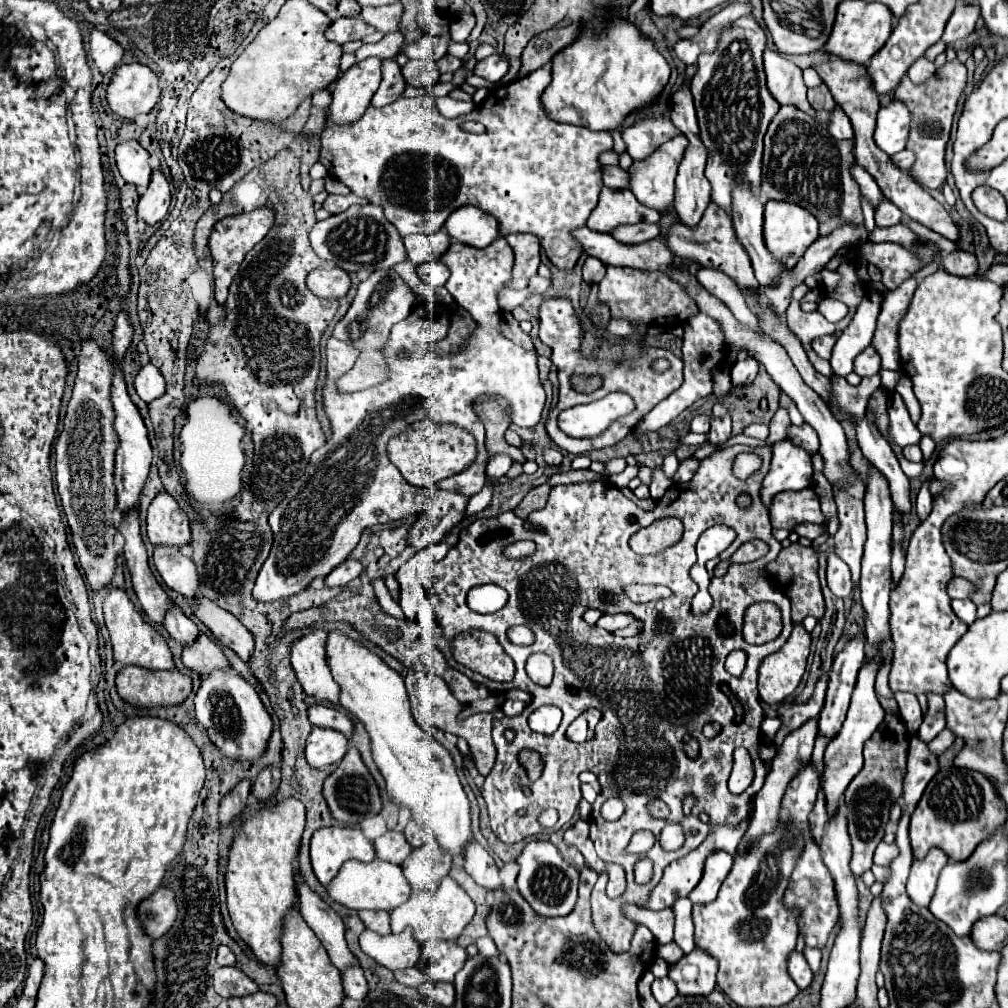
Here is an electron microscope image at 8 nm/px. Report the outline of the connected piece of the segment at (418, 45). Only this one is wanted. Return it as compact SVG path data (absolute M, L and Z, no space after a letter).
M425 34L419 40L405 46L403 52L405 52L407 58L437 62L439 58L443 58L447 54L447 42L449 42L449 38L445 38L445 36L429 36L429 34Z

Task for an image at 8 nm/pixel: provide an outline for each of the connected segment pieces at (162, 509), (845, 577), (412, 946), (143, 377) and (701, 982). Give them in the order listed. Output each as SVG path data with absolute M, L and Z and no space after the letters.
M159 492L149 506L147 538L153 546L181 548L191 542L189 518L167 492Z
M829 548L827 554L829 554L827 556L827 586L835 596L847 598L853 590L853 580L851 580L851 574L849 574L849 566L841 558L837 558L833 548Z
M407 928L403 934L379 936L371 930L365 930L359 938L361 950L371 956L377 964L389 970L403 970L415 966L421 956L421 946L413 936L413 930Z
M153 364L143 366L135 378L135 390L137 390L139 398L147 404L153 402L155 398L159 398L165 390L165 382L163 382L163 376L159 374L159 368L155 368Z
M693 948L675 964L669 964L669 978L683 996L705 996L715 988L717 960L701 948Z

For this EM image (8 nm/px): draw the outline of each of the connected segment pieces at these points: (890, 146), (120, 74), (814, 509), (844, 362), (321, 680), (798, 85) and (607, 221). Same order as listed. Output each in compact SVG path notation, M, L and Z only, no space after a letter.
M893 100L889 106L879 108L875 136L873 136L875 144L889 156L901 152L907 142L909 126L911 126L911 116L907 106L903 106L903 102L899 100Z
M143 64L117 66L107 86L109 108L125 118L133 120L137 114L149 114L159 102L159 78Z
M813 488L775 494L775 500L771 500L769 508L771 508L769 518L773 528L791 530L791 526L799 522L821 524L825 520L819 508L819 496Z
M867 284L867 294L857 306L857 312L849 326L843 330L843 334L837 338L831 354L831 366L837 376L847 376L853 370L855 356L871 344L875 322L881 310L883 296L879 290L875 290L871 284Z
M315 630L291 644L291 664L303 690L317 698L339 704L339 686L331 678L331 670L325 664L325 640L327 632Z
M765 50L765 74L767 88L779 104L791 104L808 115L815 116L815 111L807 100L807 86L799 66L779 56L775 50Z
M601 190L599 204L587 220L587 228L595 232L611 232L623 224L659 222L661 214L643 206L631 190Z

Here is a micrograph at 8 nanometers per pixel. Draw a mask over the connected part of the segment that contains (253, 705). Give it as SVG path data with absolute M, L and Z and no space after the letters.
M213 670L201 678L201 686L195 694L195 714L223 756L255 760L265 752L273 728L271 716L265 710L257 690L237 670Z

